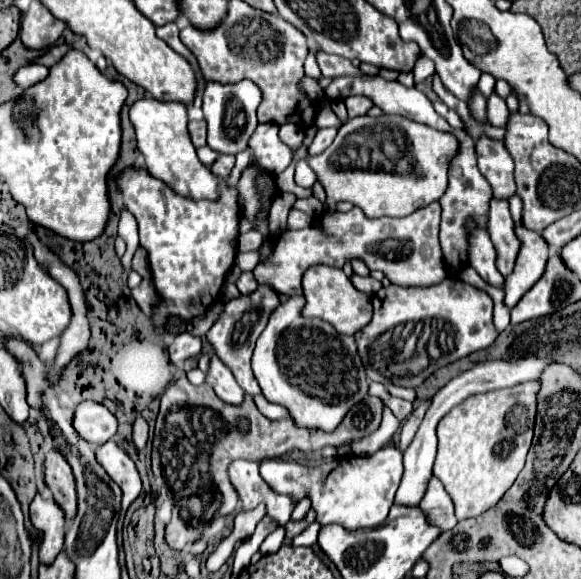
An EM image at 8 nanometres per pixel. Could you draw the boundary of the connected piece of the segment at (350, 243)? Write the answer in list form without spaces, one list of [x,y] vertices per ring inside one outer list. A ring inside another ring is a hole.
[[[431,203],[427,207],[417,209],[415,213],[403,219],[369,219],[361,209],[353,207],[347,213],[327,213],[324,211],[319,220],[321,229],[313,226],[301,231],[287,231],[275,241],[275,253],[271,257],[273,265],[259,265],[259,253],[239,253],[237,263],[241,271],[253,271],[259,283],[269,283],[275,291],[287,295],[301,295],[301,277],[303,273],[318,264],[342,268],[347,261],[361,259],[369,269],[379,269],[385,277],[395,285],[413,285],[413,287],[429,287],[447,277],[441,247],[439,247],[439,219],[441,207],[439,203]]]

